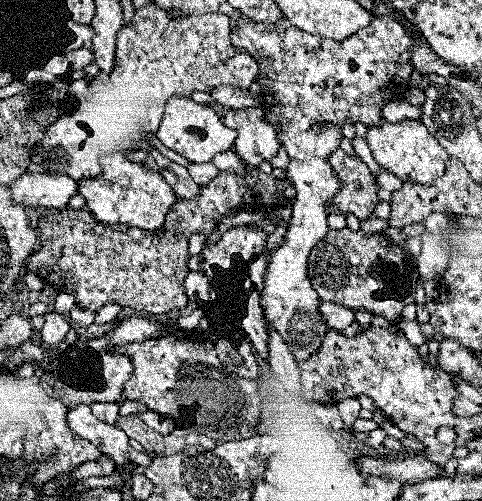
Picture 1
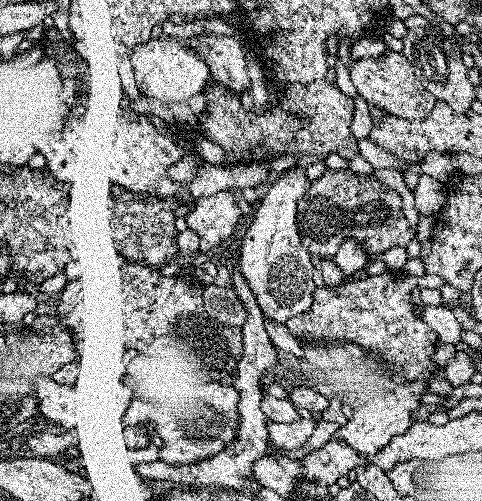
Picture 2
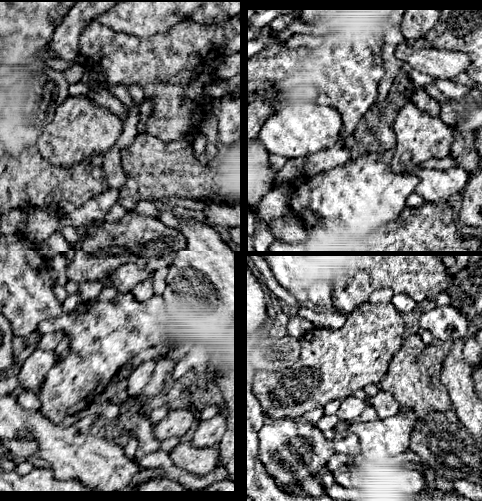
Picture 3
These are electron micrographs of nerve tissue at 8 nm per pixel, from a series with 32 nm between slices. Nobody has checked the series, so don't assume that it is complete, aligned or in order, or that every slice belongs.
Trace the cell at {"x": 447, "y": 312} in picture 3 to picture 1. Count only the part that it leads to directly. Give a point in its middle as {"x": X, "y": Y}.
{"x": 55, "y": 328}

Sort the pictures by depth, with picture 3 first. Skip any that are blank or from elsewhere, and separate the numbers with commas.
3, 2, 1

